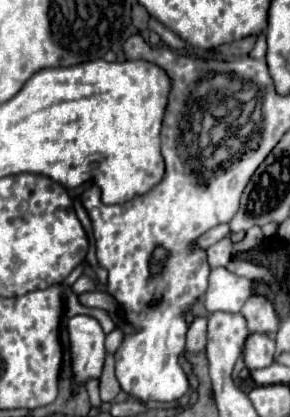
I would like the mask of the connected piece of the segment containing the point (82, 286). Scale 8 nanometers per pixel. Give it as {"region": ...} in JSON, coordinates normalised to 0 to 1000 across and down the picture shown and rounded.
{"region":[[[293,657],[245,686],[245,695],[259,700],[259,705],[286,705],[286,700],[314,700],[314,695],[328,695],[328,681],[321,681],[321,671],[314,667],[300,667]]]}

